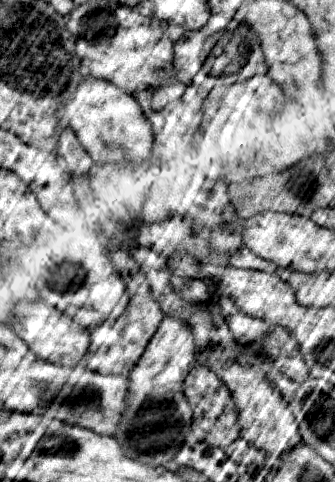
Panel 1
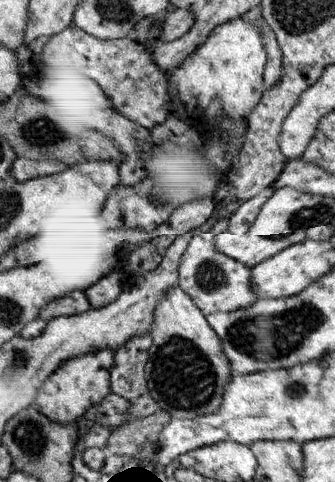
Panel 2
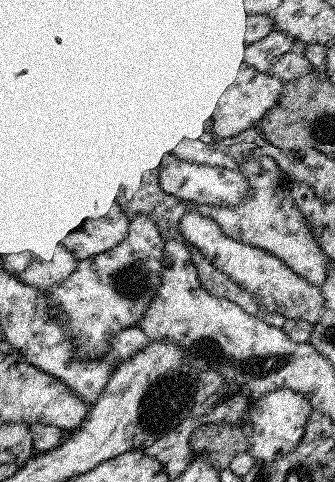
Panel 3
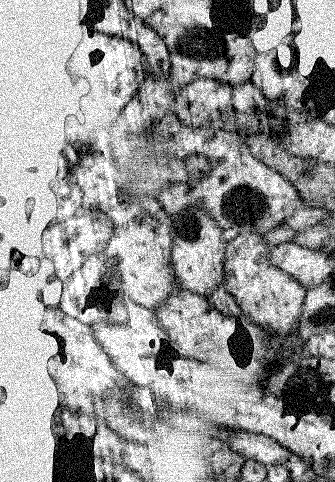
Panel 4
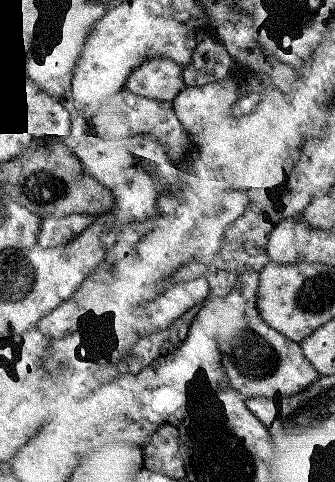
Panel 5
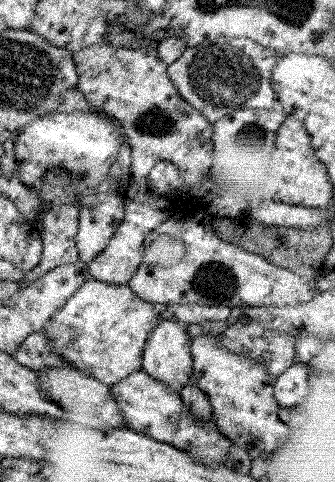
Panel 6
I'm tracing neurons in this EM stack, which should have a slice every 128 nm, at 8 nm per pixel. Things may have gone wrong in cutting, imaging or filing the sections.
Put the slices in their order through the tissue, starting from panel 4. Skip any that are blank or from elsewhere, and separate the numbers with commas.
4, 6, 1, 2, 5, 3

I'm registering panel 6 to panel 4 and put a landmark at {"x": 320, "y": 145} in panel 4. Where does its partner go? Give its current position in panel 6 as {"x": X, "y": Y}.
{"x": 289, "y": 222}

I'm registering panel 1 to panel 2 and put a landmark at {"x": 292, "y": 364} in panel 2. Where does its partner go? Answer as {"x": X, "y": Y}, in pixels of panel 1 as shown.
{"x": 40, "y": 418}

